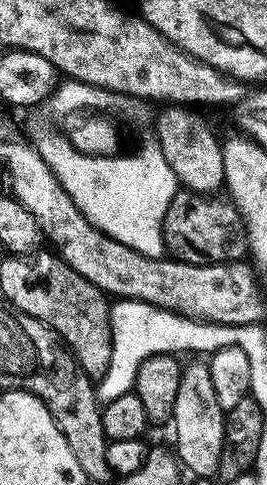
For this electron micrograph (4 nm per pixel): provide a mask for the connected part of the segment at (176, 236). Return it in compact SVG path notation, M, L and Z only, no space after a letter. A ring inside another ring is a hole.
M176 191L171 194L172 197L168 201L168 206L162 209L164 215L164 248L175 260L185 261L186 263L194 263L195 265L218 265L230 261L243 262L248 252L248 240L244 234L244 220L240 218L240 212L232 205L231 200L223 199L224 201L212 201L216 199L209 199L207 196L194 193L191 191Z

